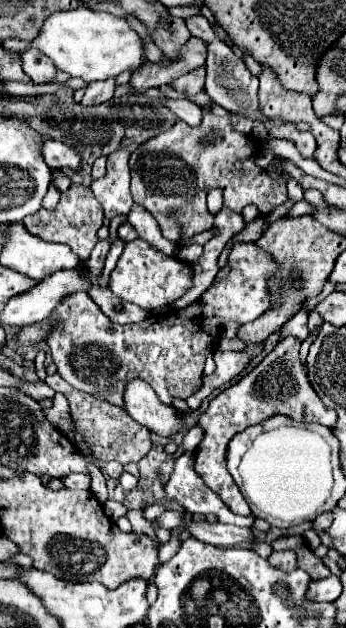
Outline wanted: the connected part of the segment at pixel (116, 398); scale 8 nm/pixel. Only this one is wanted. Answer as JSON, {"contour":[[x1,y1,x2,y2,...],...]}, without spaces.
{"contour":[[248,243,230,249,226,267,230,269,228,275,214,281,194,305,150,315,134,325,112,323,98,305,92,303,86,291,66,295,50,313,56,325,44,337,60,377,74,389,118,407,122,407,124,389,132,379,148,381,166,405,174,399,188,399,202,387,204,361,208,349,216,345,222,327,228,321,254,321,268,309,270,293,266,289,266,277,276,271,276,261,266,257,256,243]]}

